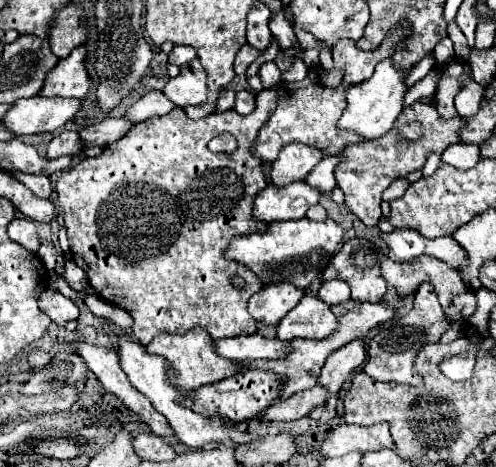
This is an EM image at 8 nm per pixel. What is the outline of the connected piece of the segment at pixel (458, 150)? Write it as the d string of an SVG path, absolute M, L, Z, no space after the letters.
M451 144L443 154L441 160L455 166L455 168L473 168L475 162L479 160L479 146L477 144Z

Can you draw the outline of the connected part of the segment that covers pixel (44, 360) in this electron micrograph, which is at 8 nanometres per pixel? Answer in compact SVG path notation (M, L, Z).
M33 350L29 354L29 364L31 364L33 370L39 370L39 368L47 366L49 362L51 362L51 356L47 352L43 352L43 350Z

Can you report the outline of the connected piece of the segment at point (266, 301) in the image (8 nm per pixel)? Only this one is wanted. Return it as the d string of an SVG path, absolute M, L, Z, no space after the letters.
M277 284L261 288L249 298L249 314L263 324L277 324L303 296L305 292L291 284Z

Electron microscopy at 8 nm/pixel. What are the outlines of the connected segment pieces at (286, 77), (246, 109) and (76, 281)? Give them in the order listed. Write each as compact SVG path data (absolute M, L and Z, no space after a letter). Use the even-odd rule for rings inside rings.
M295 57L293 66L287 71L282 72L281 74L281 82L283 83L292 83L299 82L303 79L303 61Z
M237 92L237 100L235 100L235 110L239 114L251 114L255 108L255 94L253 92Z
M69 260L69 262L65 264L65 274L63 274L63 278L65 278L65 282L67 282L73 290L83 290L83 288L87 286L87 276L85 276L85 272L83 272L73 260Z

